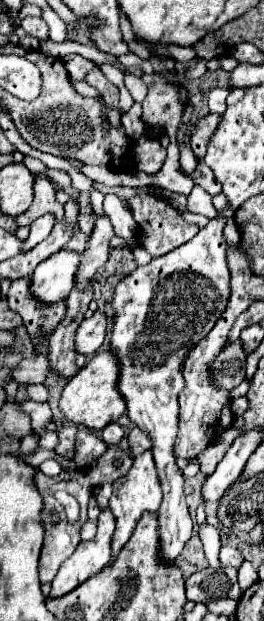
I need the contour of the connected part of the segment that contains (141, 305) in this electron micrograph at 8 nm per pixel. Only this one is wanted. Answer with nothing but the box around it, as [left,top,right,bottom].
[111,213,231,561]

